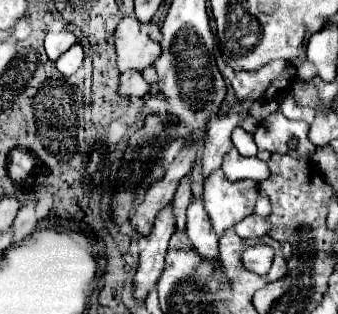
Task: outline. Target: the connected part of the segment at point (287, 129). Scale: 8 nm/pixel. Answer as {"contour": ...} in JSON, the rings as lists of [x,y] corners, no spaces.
{"contour":[[[281,111],[269,115],[257,125],[255,143],[261,151],[285,153],[295,159],[311,159],[317,151],[309,141],[309,125],[305,121],[287,119]]]}

